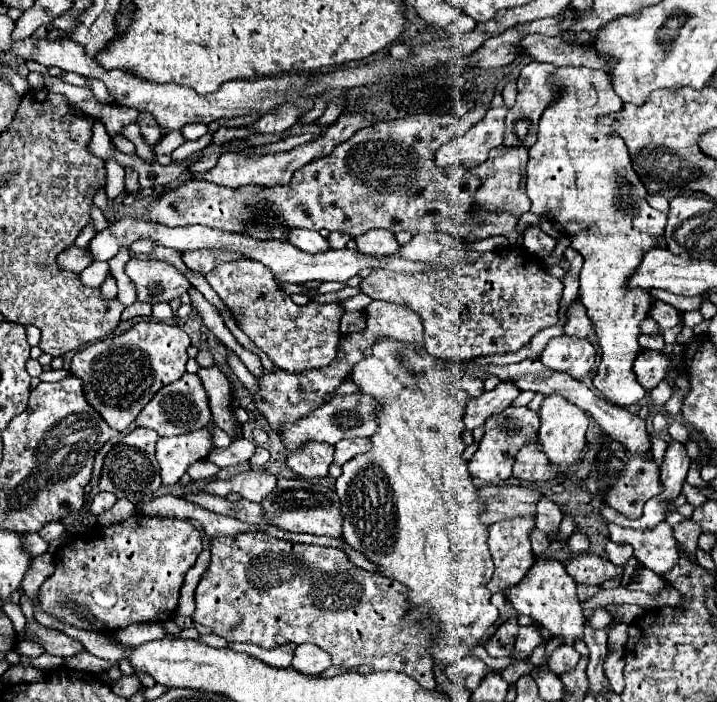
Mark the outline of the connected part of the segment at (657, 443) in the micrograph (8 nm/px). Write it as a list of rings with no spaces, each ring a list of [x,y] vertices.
[[[651,436],[651,444],[651,450],[654,455],[654,460],[657,463],[657,465],[661,467],[663,461],[663,454],[665,453],[668,444],[664,440],[655,436]]]

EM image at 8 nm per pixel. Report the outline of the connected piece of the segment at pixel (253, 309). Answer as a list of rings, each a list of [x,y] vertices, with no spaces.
[[[233,260],[219,264],[207,276],[207,282],[229,306],[237,318],[237,326],[263,350],[271,362],[289,372],[303,372],[309,368],[323,368],[337,356],[339,320],[343,308],[339,304],[295,304],[279,286],[267,266],[251,260]]]

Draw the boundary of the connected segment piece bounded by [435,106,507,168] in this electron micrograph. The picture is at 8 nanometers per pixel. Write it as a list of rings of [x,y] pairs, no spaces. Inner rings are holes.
[[[489,108],[487,116],[473,124],[463,136],[457,136],[443,144],[435,152],[435,164],[441,168],[461,166],[475,168],[487,160],[489,150],[497,148],[503,142],[507,108]]]

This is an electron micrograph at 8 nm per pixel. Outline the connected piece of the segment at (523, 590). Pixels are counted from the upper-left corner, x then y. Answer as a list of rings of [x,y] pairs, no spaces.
[[[539,558],[531,566],[531,570],[525,574],[525,578],[505,594],[513,602],[513,608],[517,610],[517,614],[535,618],[551,632],[551,636],[561,638],[563,644],[567,646],[573,646],[577,640],[583,640],[583,632],[585,632],[585,616],[583,616],[583,608],[577,598],[575,586],[577,586],[575,580],[567,574],[561,562]]]

